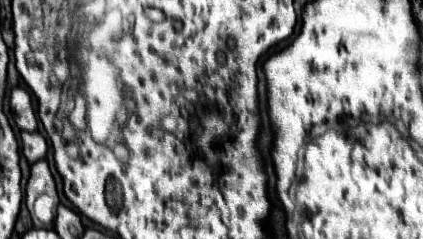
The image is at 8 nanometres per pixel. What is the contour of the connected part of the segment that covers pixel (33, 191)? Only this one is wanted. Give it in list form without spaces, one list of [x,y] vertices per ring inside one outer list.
[[[38,160],[30,166],[30,180],[26,184],[26,206],[28,206],[30,214],[32,214],[32,204],[34,204],[36,196],[40,196],[40,194],[58,198],[56,184],[54,184],[54,178],[52,178],[52,172],[50,172],[46,160]]]

